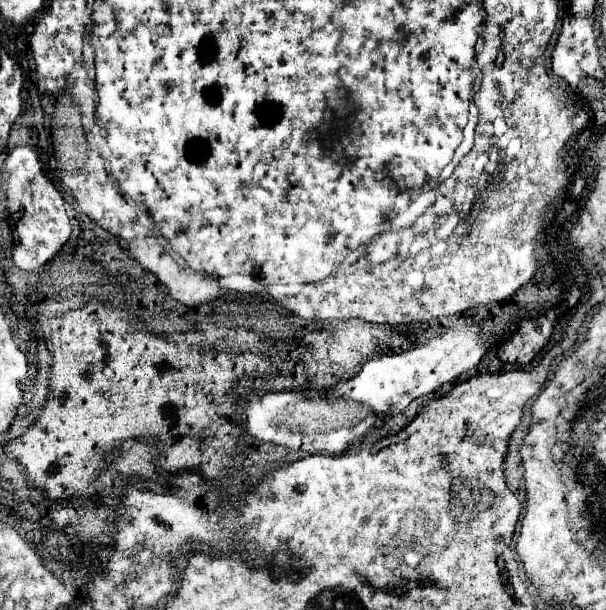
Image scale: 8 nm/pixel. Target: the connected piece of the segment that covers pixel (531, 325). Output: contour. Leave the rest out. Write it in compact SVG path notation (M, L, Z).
M554 312L536 320L520 320L514 336L498 348L498 358L510 364L530 364L534 356L550 342L554 332Z

